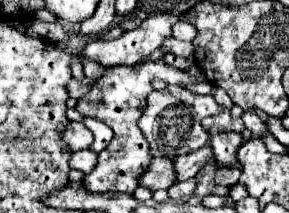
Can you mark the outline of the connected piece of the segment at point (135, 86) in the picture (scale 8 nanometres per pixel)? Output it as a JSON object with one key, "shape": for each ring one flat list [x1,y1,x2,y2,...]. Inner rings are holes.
{"shape":[[162,58,160,60,146,60,138,66,112,66,106,68,104,76,98,78,90,92,84,94,78,100,76,110,82,116,90,116,96,118,104,124,108,124,114,130,114,138,112,142,100,152,98,156,98,164,96,168,84,176,84,186,90,192,124,192,124,194,134,194,134,190,140,186,138,184,138,176,142,176,142,172,146,172,146,168,152,164,152,154,148,148,148,142,144,138,144,134,140,132,140,128,136,126,138,118,142,116,142,112,146,110,146,98,148,94,154,90,152,88,152,80,154,78,162,78,166,80,166,84,178,84,184,86,190,92,198,92,200,88,196,88,202,82,202,92,210,94,210,82,206,78,192,78,188,72,182,72,170,64,166,64]]}

